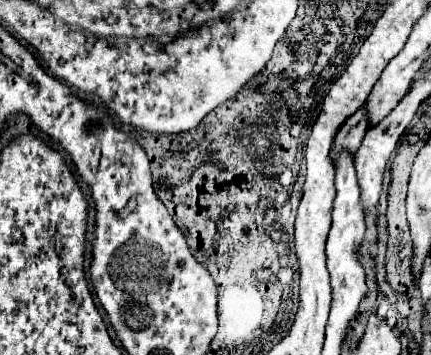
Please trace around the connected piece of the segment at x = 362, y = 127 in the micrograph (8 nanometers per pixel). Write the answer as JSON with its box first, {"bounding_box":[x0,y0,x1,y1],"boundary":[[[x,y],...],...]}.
{"bounding_box":[330,108,368,162],"boundary":[[[360,108],[336,132],[336,138],[334,138],[334,144],[330,150],[330,160],[336,162],[336,158],[342,154],[342,150],[348,152],[350,156],[354,156],[364,140],[366,130],[368,130],[368,116],[366,116],[366,110]]]}

